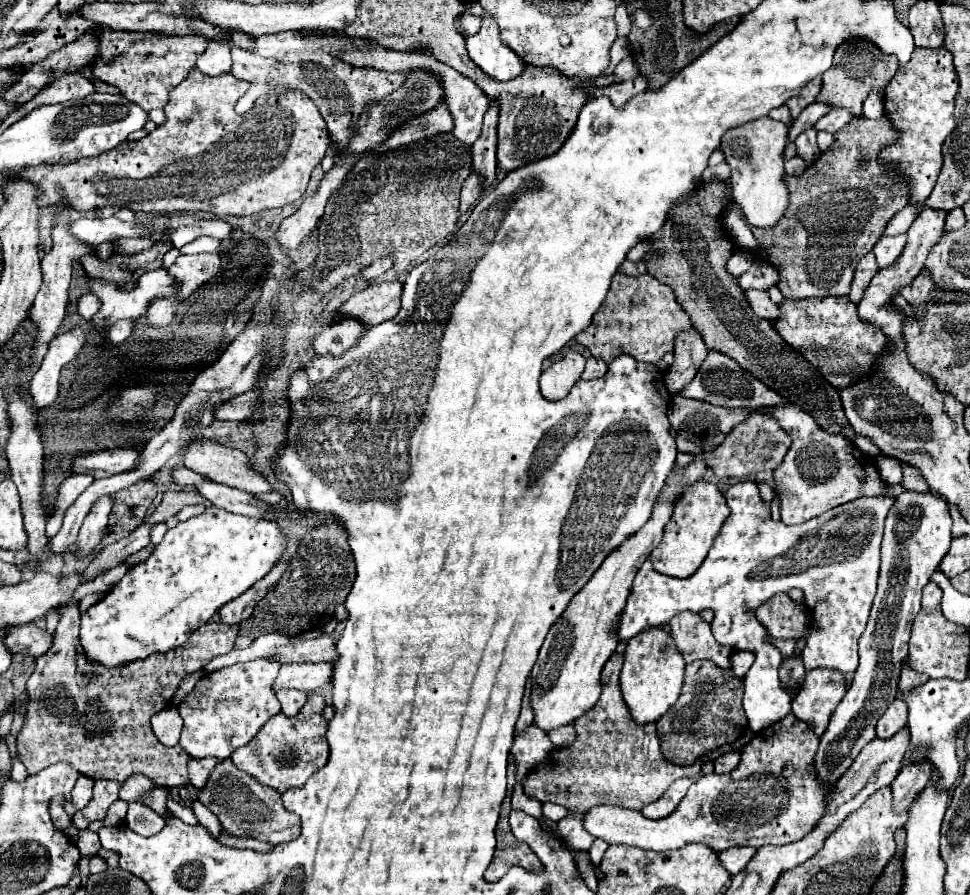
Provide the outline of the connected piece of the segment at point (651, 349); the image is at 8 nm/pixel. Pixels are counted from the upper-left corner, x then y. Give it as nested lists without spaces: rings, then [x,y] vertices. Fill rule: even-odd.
[[[616,272],[608,300],[602,310],[594,316],[592,324],[576,336],[576,342],[592,352],[594,358],[610,364],[620,354],[630,354],[638,362],[658,362],[666,352],[674,350],[674,338],[682,330],[692,328],[692,320],[676,300],[668,284],[658,282],[650,274],[638,278]],[[604,326],[604,328],[600,328]]]

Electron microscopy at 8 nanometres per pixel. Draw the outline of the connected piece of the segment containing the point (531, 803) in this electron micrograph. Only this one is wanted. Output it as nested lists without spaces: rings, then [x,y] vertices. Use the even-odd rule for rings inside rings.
[[[516,784],[514,786],[514,792],[512,792],[512,808],[514,810],[522,810],[522,812],[538,818],[538,820],[542,818],[542,804],[538,800],[526,796],[520,784]]]

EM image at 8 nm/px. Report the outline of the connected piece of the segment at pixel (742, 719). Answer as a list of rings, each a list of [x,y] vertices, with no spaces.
[[[696,662],[688,666],[678,702],[656,722],[660,752],[672,764],[690,766],[706,750],[716,750],[724,744],[732,744],[748,730],[746,714],[742,710],[742,682],[738,678],[728,682],[724,678],[720,682],[712,682],[712,678],[716,678],[720,670],[710,666],[704,668],[704,664],[710,662]]]

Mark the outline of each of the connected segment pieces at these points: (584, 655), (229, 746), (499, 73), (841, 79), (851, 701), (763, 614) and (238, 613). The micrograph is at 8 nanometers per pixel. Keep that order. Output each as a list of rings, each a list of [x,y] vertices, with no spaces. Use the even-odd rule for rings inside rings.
[[[702,460],[692,462],[686,468],[674,466],[670,478],[666,480],[664,492],[658,496],[652,512],[652,520],[632,536],[624,548],[618,548],[604,560],[604,564],[596,570],[592,580],[572,598],[572,604],[566,608],[560,622],[556,622],[540,650],[540,656],[532,668],[532,692],[530,692],[530,706],[534,712],[534,724],[550,732],[554,728],[574,724],[582,714],[586,714],[600,698],[600,672],[606,660],[616,650],[616,636],[612,636],[612,628],[616,626],[616,616],[620,616],[620,608],[624,608],[624,600],[628,598],[632,576],[636,568],[648,558],[648,554],[660,544],[662,530],[670,520],[672,508],[680,492],[686,484],[700,480],[706,472],[706,464]]]
[[[260,658],[204,674],[194,690],[178,704],[178,712],[184,720],[180,746],[192,758],[212,756],[218,760],[230,758],[236,748],[246,746],[258,730],[280,712],[280,702],[272,692],[276,670],[280,670],[280,664]]]
[[[466,4],[466,10],[482,16],[482,28],[478,34],[466,40],[470,60],[494,80],[512,80],[522,74],[522,60],[500,42],[500,34],[496,32],[496,24],[484,16],[484,10],[476,4]]]
[[[850,40],[836,50],[832,68],[822,76],[822,92],[816,102],[828,104],[830,108],[846,108],[852,116],[862,116],[862,104],[872,90],[884,92],[888,82],[898,70],[898,60],[894,56],[884,56],[874,44],[864,40]]]
[[[904,490],[896,498],[896,502],[890,508],[888,518],[885,520],[878,594],[874,598],[868,626],[866,626],[864,634],[860,636],[860,666],[854,672],[854,680],[852,680],[846,696],[842,698],[842,702],[834,710],[830,724],[828,724],[826,732],[822,734],[820,746],[818,746],[816,756],[814,756],[814,772],[816,772],[816,778],[820,782],[824,780],[826,784],[834,784],[836,780],[840,780],[844,776],[844,772],[852,766],[852,760],[856,760],[856,756],[860,754],[860,748],[864,748],[864,744],[868,744],[870,740],[876,738],[876,722],[884,714],[888,704],[896,698],[896,686],[898,686],[902,662],[906,660],[906,652],[908,652],[912,620],[916,618],[916,614],[920,610],[922,588],[930,582],[932,572],[938,568],[940,560],[948,552],[950,540],[952,540],[952,518],[950,518],[948,502],[944,496],[940,496],[932,490],[930,492]]]
[[[780,592],[756,608],[756,618],[774,638],[796,638],[808,626],[808,612]]]
[[[286,562],[276,564],[276,568],[272,568],[268,572],[268,576],[264,576],[252,588],[248,588],[248,592],[244,592],[244,596],[238,596],[236,600],[224,604],[224,608],[220,608],[220,612],[218,612],[220,620],[224,624],[240,624],[242,620],[250,618],[256,602],[262,600],[266,596],[266,592],[276,586],[276,580],[280,580],[280,576],[284,574],[284,568],[286,568]]]

